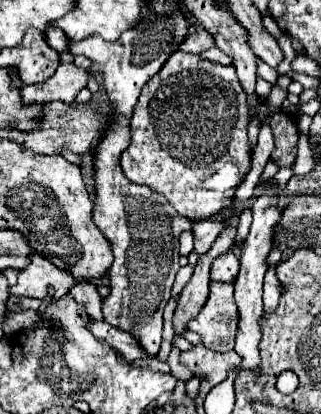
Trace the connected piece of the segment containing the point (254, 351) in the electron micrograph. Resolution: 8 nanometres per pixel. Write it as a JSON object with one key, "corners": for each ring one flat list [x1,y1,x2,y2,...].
{"corners":[[263,195,253,201,251,231,249,231,247,241,241,247,241,271,235,281,235,301,239,305,241,321,239,321,239,337,235,343,235,351,243,357,243,369,257,369,259,367,259,349,257,347,259,347,259,337,261,337,259,317,263,315,263,277,269,269,267,255,273,249,273,233,275,233,279,219,281,219,279,209,275,207,277,201,279,201,277,195]]}

